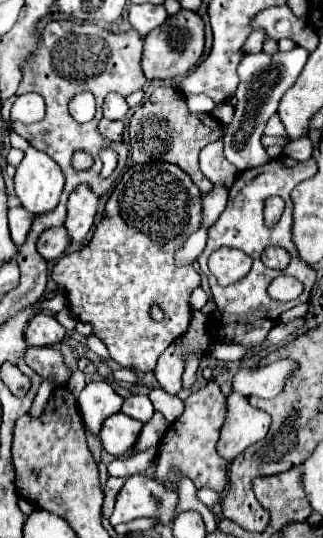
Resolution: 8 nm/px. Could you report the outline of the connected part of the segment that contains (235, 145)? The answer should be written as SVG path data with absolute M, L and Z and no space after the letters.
M294 47L292 51L276 51L272 55L260 51L260 53L248 53L242 57L238 65L240 85L236 89L236 99L238 99L236 115L224 133L224 155L232 165L238 167L238 171L246 171L270 161L266 149L260 143L260 137L268 119L276 113L282 95L298 79L304 67L304 57L306 57L306 51L302 47Z

